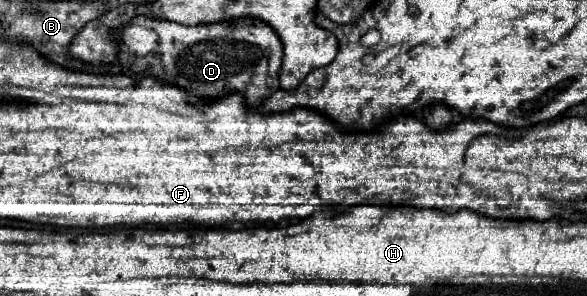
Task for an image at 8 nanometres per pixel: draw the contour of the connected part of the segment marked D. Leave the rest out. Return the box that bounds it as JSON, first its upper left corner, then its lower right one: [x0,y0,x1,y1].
[132,17,282,109]

